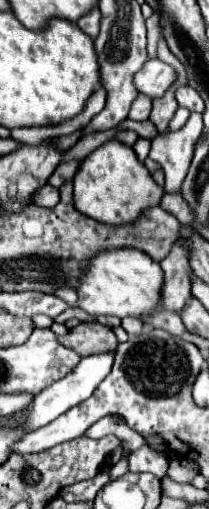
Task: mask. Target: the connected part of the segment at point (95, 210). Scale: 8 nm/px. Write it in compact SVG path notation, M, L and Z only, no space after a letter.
M109 140L95 152L91 152L83 160L73 184L75 208L93 220L113 226L125 226L125 222L133 222L133 218L137 218L141 210L157 206L165 194L165 188L155 184L143 162L137 160L133 148L127 148L117 140Z

